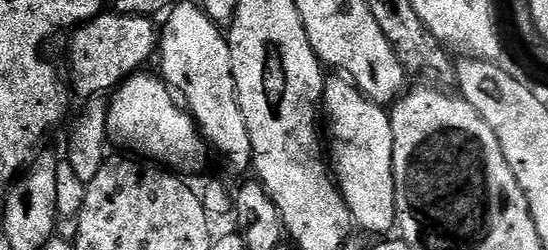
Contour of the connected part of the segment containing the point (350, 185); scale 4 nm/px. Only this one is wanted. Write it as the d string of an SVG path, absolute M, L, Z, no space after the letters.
M342 75L331 76L322 93L324 129L330 132L328 161L353 224L370 233L386 233L396 225L394 186L394 140L390 114L369 101L354 82Z

